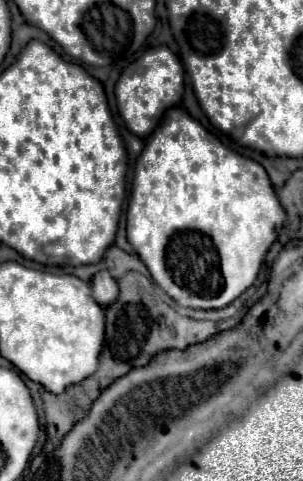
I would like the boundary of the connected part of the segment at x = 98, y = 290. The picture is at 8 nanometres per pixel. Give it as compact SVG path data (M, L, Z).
M107 270L97 272L91 280L91 286L93 286L93 298L99 306L107 306L107 304L115 302L115 298L119 296L117 280L113 280Z

